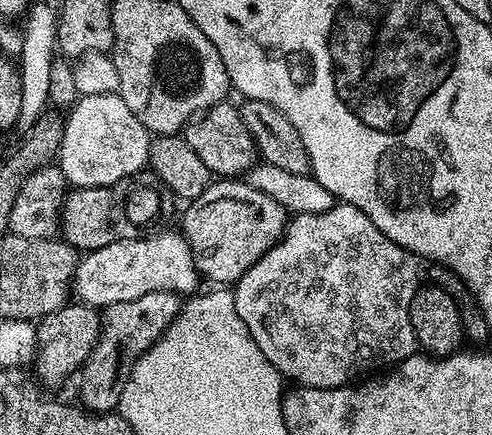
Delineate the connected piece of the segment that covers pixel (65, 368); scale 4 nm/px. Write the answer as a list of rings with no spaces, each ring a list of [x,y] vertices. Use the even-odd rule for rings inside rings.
[[[81,301],[67,302],[66,306],[37,320],[38,353],[34,356],[32,371],[50,387],[64,382],[70,374],[73,376],[92,353],[101,324],[99,312]]]

